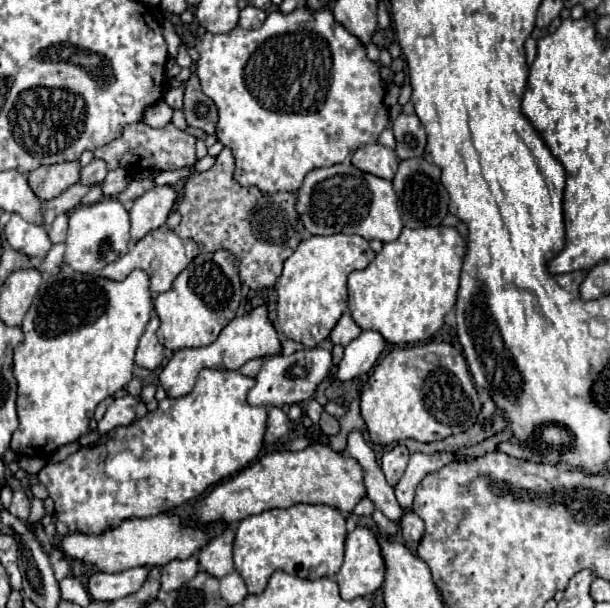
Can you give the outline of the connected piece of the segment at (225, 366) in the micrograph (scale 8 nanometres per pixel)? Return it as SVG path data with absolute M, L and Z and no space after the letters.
M252 307L250 313L242 313L234 317L218 335L218 339L208 347L198 349L180 349L172 355L168 365L160 373L160 383L170 397L188 395L196 383L196 377L202 369L218 369L218 371L234 371L240 369L250 359L264 359L270 355L278 355L282 351L280 333L274 329L272 321L268 319L268 307Z

